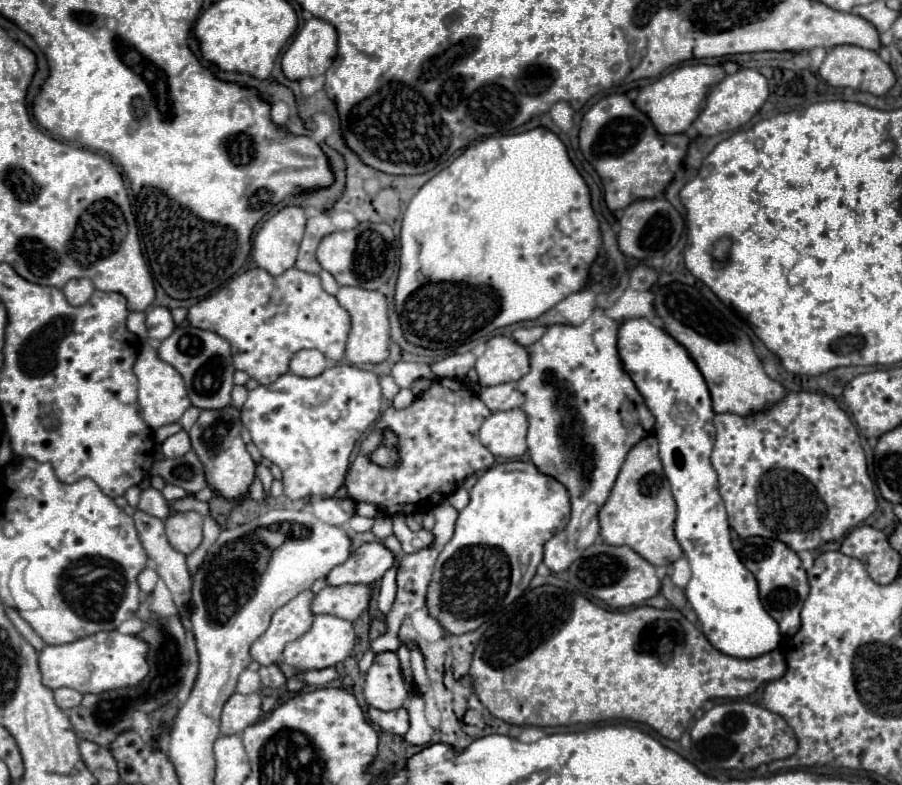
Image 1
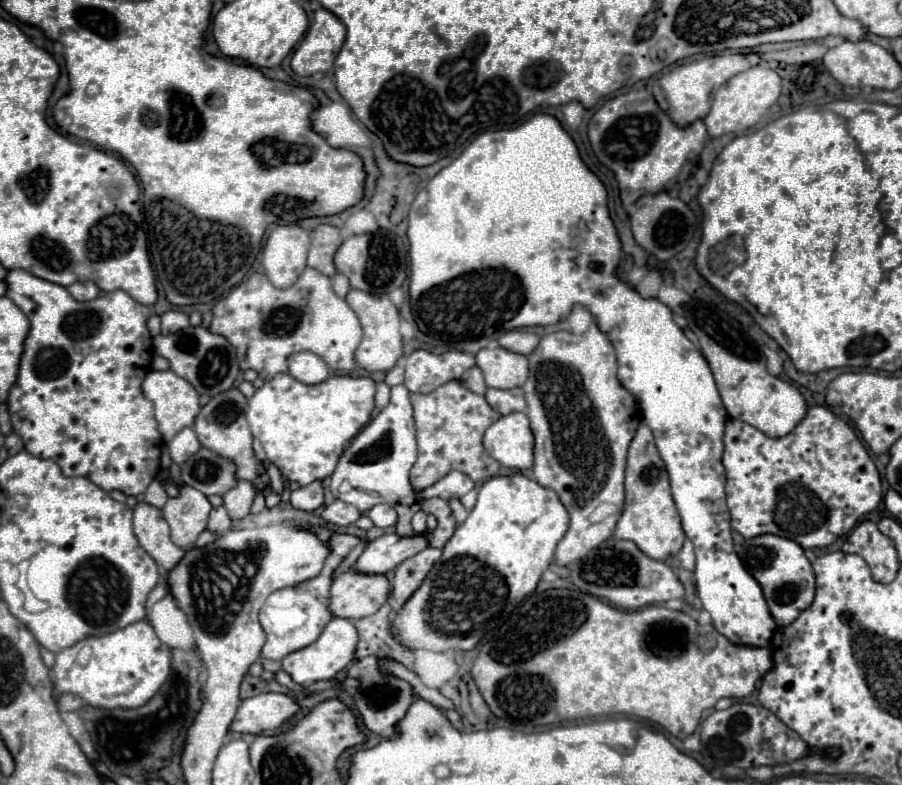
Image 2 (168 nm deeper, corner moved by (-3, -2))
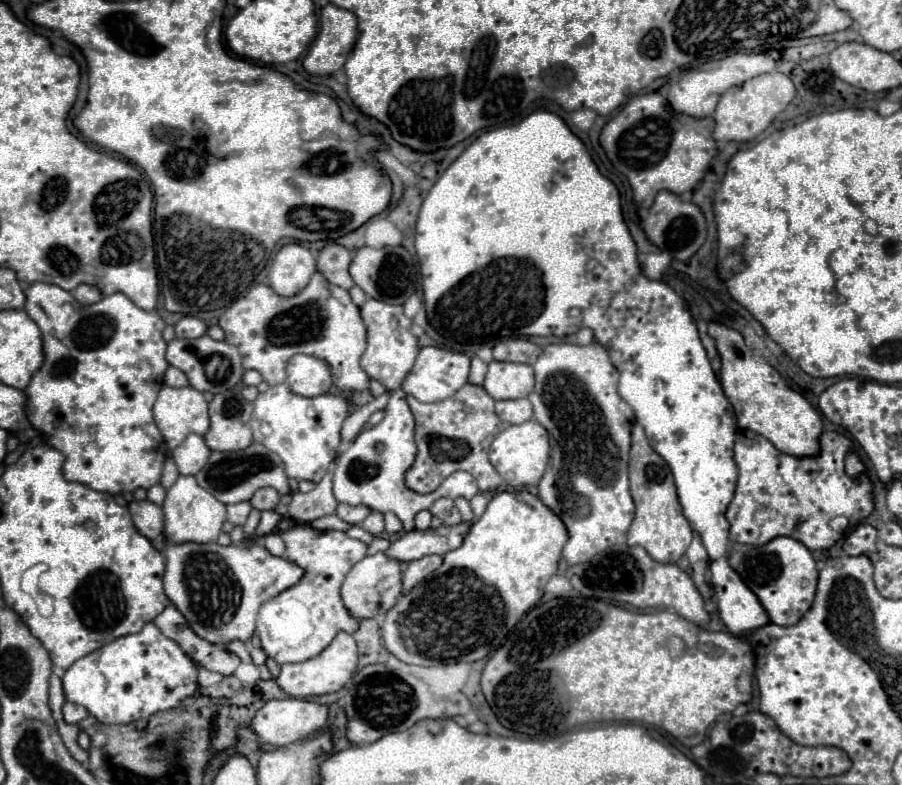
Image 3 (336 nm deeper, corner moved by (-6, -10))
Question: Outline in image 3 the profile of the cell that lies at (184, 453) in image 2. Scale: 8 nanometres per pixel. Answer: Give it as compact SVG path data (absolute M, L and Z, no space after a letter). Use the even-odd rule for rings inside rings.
M188 435L174 451L172 451L172 459L178 465L178 471L182 475L196 475L210 457L210 447L206 445L202 435Z

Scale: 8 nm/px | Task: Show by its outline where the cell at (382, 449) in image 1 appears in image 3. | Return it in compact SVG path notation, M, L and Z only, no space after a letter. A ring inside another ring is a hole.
M398 389L392 393L388 405L384 407L384 419L358 433L352 441L342 440L341 451L334 463L334 497L348 505L368 505L372 511L392 511L404 521L404 529L414 529L414 515L422 509L430 509L438 497L466 497L472 499L478 493L476 479L470 473L456 471L452 479L446 479L436 491L430 495L412 493L404 485L404 473L410 469L416 457L416 443L414 443L414 417L406 405L406 393Z

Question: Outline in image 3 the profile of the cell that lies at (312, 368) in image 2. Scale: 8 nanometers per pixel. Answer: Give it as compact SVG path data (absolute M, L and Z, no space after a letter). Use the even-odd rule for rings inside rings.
M294 355L286 367L288 387L302 397L316 397L328 393L332 385L330 369L316 357Z

